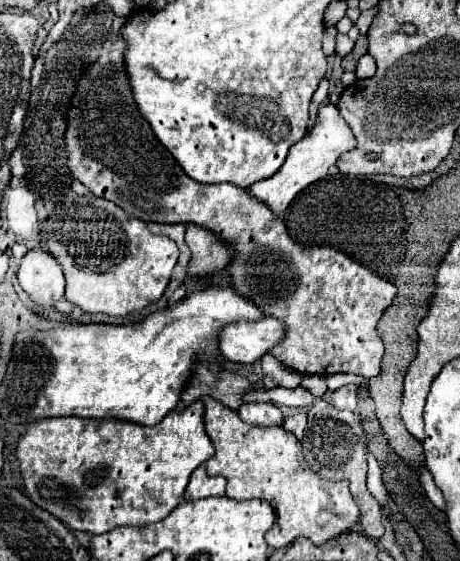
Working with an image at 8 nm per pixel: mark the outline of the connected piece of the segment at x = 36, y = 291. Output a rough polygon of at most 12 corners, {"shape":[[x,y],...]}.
{"shape":[[29,249],[17,271],[23,291],[41,307],[65,293],[59,261]]}

